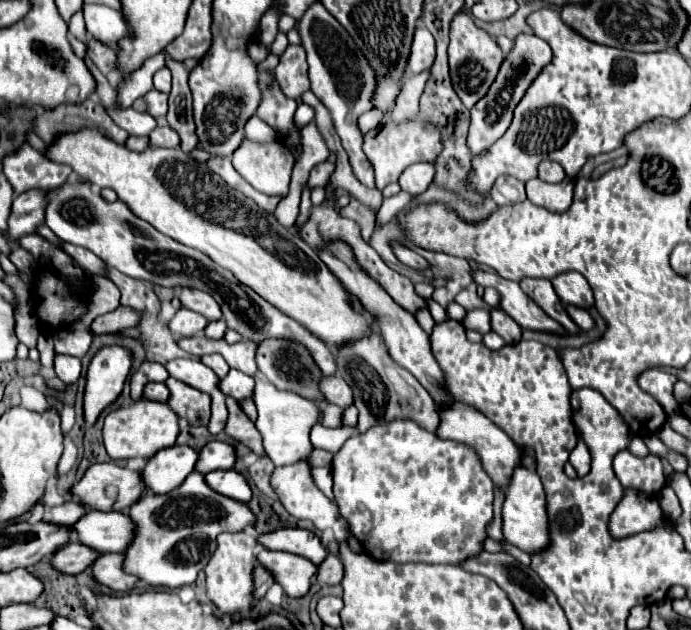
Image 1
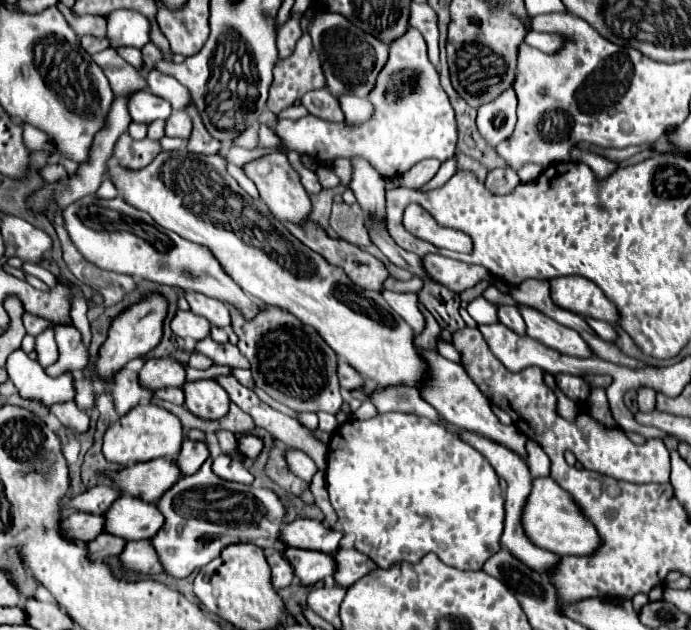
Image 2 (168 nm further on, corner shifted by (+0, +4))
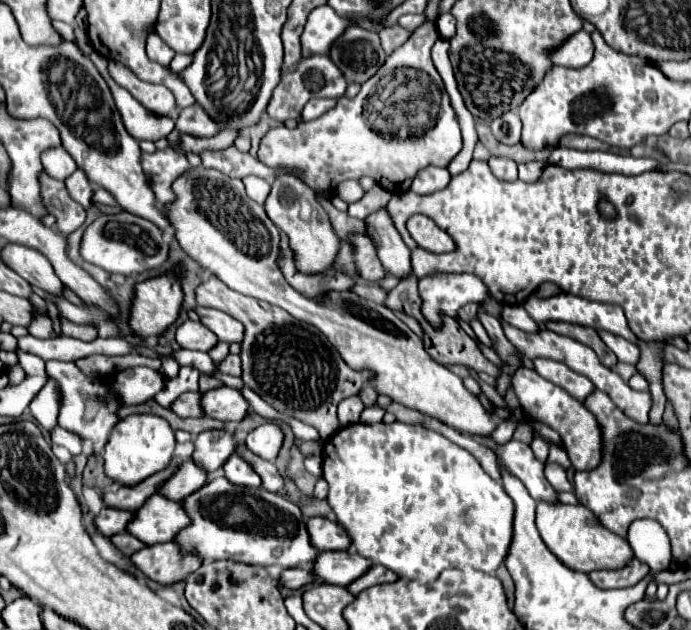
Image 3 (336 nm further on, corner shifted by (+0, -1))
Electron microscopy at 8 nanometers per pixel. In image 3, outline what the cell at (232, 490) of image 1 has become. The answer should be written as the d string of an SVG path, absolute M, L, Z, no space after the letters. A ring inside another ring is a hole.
M237 455L229 457L229 461L223 465L223 473L225 473L225 479L233 485L243 485L243 487L261 485L261 479L257 477L257 473L253 473L251 465L241 461L241 457L237 457Z

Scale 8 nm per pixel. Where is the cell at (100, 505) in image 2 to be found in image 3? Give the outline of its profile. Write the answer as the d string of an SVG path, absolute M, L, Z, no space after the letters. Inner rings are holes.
M175 457L167 469L163 469L161 473L155 473L155 475L147 477L147 479L141 481L139 485L131 485L131 487L121 485L117 491L105 491L105 493L103 493L103 503L105 503L105 507L135 511L137 505L141 505L147 497L151 497L151 495L157 491L157 487L161 485L161 481L165 481L167 477L173 475L173 471L177 469L177 463L179 463L179 461L177 461L177 457Z

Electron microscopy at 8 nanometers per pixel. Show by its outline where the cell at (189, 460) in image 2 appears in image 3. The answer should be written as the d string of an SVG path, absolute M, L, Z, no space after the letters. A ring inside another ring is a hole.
M203 431L195 439L193 463L207 473L213 473L233 455L235 445L237 441L229 431Z

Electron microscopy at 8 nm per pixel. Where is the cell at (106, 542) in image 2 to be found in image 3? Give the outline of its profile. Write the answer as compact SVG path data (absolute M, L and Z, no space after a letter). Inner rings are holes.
M117 533L117 535L111 537L111 541L113 541L113 545L115 545L123 555L127 555L127 557L131 557L137 549L145 547L139 539L135 539L135 537L129 535L129 533Z

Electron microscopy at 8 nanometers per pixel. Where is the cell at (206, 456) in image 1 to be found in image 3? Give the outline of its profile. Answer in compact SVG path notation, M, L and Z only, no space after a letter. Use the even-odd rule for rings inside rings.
M263 423L261 427L253 429L245 439L245 447L267 461L273 461L277 457L281 443L283 433L275 423Z

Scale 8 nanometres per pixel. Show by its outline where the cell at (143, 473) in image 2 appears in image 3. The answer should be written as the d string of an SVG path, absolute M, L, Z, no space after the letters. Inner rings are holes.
M187 461L187 463L179 465L165 483L161 483L159 493L173 501L181 501L189 493L193 493L201 485L205 485L205 481L207 481L205 471L201 467L197 467L193 461Z

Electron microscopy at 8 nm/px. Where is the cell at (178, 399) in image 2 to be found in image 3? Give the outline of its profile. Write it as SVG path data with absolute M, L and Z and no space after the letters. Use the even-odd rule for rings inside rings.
M183 393L171 403L171 411L179 417L201 417L201 393Z

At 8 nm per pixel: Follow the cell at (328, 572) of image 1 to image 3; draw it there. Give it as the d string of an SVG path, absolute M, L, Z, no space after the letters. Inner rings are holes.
M371 565L357 581L353 581L347 589L357 595L361 593L363 589L369 589L373 585L381 585L381 583L391 583L391 581L397 581L397 573L389 573L389 569L381 567L381 565Z

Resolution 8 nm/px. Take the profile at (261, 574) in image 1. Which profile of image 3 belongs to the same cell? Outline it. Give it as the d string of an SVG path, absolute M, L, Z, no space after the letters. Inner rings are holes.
M293 567L293 569L285 569L279 577L279 583L287 589L301 589L309 583L313 583L313 575L309 569L301 569L301 567Z

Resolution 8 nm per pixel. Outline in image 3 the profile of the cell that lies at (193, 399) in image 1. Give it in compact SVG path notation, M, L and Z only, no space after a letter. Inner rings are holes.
M231 387L209 389L207 393L201 395L201 407L207 417L225 423L237 423L249 411L249 403L243 399L243 395Z

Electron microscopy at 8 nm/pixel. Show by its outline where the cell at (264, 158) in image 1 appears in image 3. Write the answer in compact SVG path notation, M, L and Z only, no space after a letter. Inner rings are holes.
M279 175L275 177L275 181L271 183L271 191L265 199L265 211L269 215L269 219L287 233L289 237L289 245L295 251L297 257L297 267L303 273L321 273L325 271L337 257L337 249L339 249L339 237L333 233L333 227L327 219L327 213L323 211L323 207L319 205L315 191L309 189L301 179L291 177L291 175ZM299 201L307 201L311 203L313 211L309 219L301 217L301 205Z

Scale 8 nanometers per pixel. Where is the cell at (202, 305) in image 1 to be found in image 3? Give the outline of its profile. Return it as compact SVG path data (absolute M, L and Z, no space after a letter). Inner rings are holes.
M195 307L195 313L199 315L201 323L219 337L219 341L225 341L225 343L241 341L243 325L237 319L233 319L231 315L219 309L211 309L211 307Z

